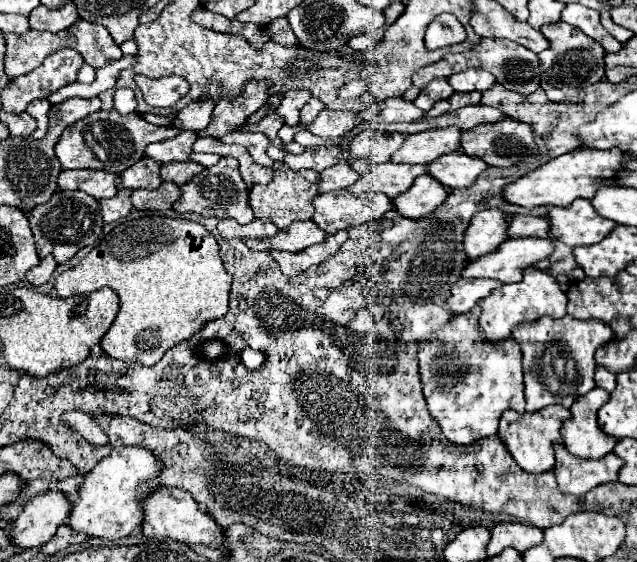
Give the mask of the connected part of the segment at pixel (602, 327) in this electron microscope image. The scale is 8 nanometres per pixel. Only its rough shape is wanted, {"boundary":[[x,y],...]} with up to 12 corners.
{"boundary":[[598,320],[518,324],[526,412],[594,388]]}

